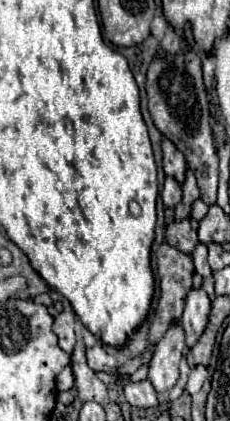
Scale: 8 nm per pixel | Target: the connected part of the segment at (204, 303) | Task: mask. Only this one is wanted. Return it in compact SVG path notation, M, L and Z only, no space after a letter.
M190 289L186 295L186 305L184 305L184 315L182 315L182 325L186 331L186 345L192 347L198 337L202 335L206 323L208 323L208 313L210 313L210 297L208 293L200 289Z

